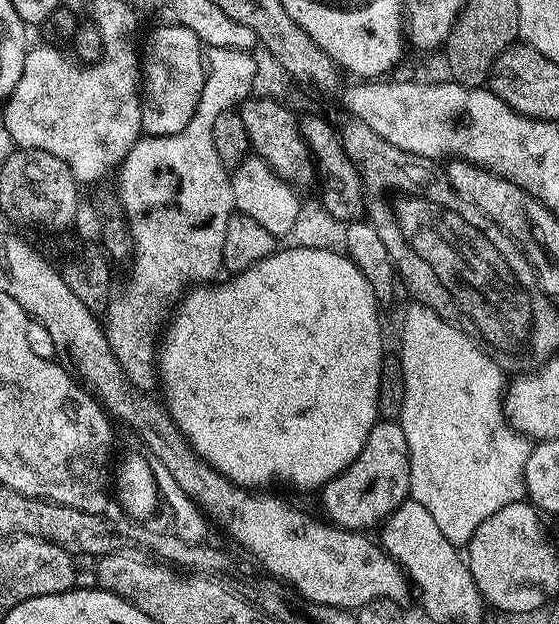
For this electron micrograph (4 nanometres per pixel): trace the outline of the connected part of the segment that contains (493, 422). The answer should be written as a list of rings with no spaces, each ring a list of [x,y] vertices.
[[[411,304],[415,305],[408,307],[403,319],[403,346],[397,358],[403,378],[403,406],[399,411],[398,423],[411,443],[409,497],[421,503],[429,515],[433,515],[437,527],[441,527],[441,535],[445,535],[449,543],[463,547],[491,515],[496,515],[497,511],[515,501],[524,500],[525,463],[533,445],[507,422],[503,407],[505,377],[503,381],[503,373],[498,365],[500,362],[486,348],[476,344],[458,325],[428,305]]]

